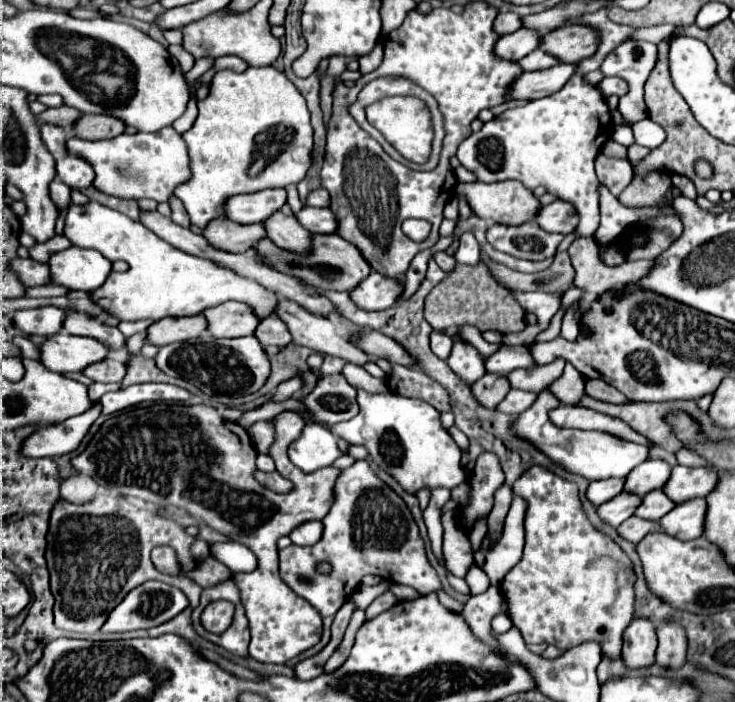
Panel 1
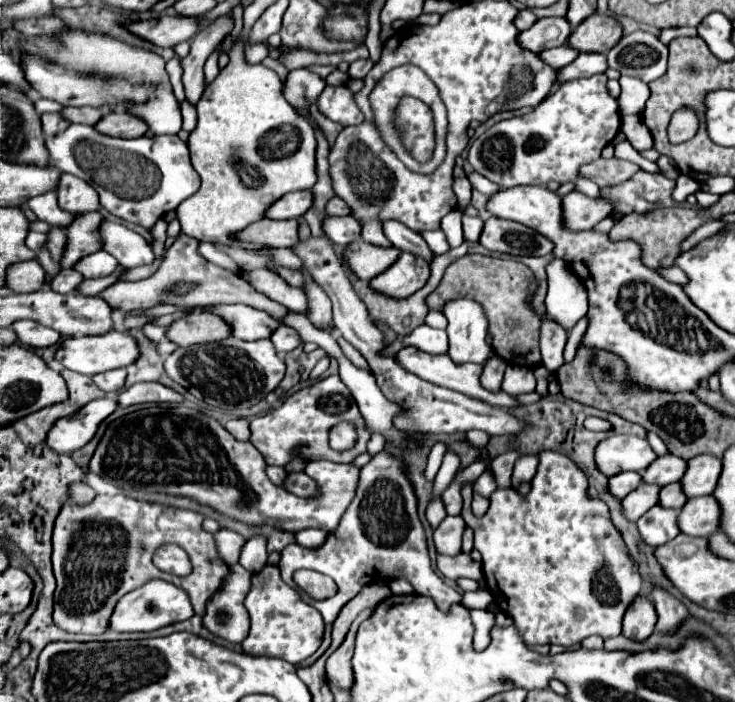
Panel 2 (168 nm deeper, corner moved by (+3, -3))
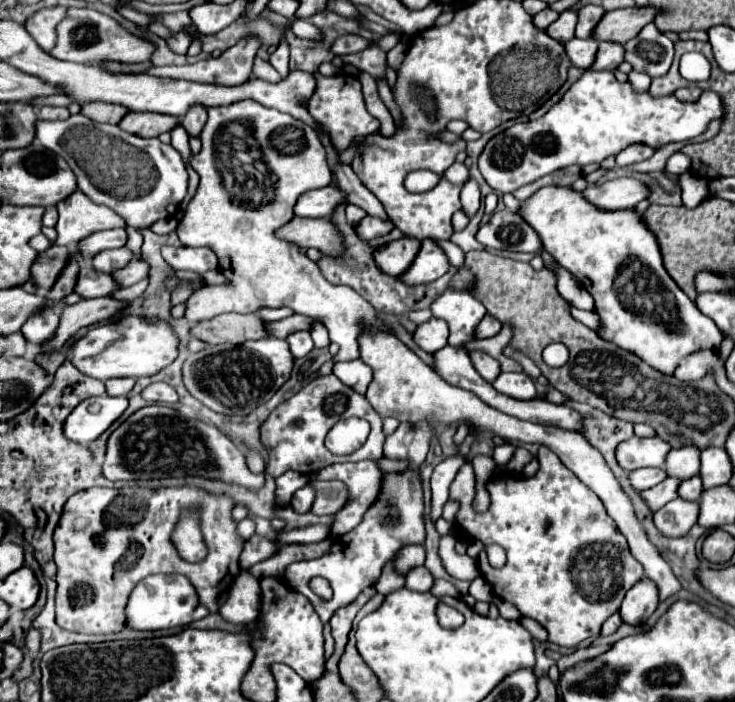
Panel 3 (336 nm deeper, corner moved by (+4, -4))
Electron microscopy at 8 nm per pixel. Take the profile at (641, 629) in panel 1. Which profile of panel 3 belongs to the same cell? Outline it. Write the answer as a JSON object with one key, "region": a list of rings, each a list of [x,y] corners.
{"region":[[[644,576],[626,592],[626,598],[620,608],[622,620],[632,626],[640,624],[642,620],[648,620],[648,616],[652,616],[652,612],[656,610],[658,600],[658,586]]]}

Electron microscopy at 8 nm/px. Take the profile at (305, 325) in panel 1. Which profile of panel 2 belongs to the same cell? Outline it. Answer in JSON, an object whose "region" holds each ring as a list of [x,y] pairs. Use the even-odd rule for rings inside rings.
{"region":[[[179,233],[179,237],[175,239],[175,243],[169,247],[161,267],[157,269],[155,275],[151,275],[149,279],[143,279],[143,281],[135,281],[135,283],[129,283],[129,281],[121,281],[121,283],[115,283],[111,287],[107,287],[103,293],[101,293],[103,299],[109,301],[111,307],[121,307],[125,311],[133,311],[133,309],[149,309],[153,305],[159,305],[159,303],[171,303],[171,305],[181,305],[181,307],[197,307],[197,305],[219,305],[219,303],[243,303],[243,305],[249,305],[249,307],[255,307],[255,309],[261,309],[261,311],[267,311],[273,319],[281,321],[285,319],[285,315],[289,313],[289,309],[273,299],[269,299],[267,295],[259,293],[249,281],[245,281],[243,277],[235,275],[233,271],[229,269],[223,269],[223,267],[217,267],[213,263],[209,263],[207,259],[203,259],[199,255],[199,239],[195,237],[189,237],[185,233]],[[183,281],[193,281],[197,287],[183,295],[183,297],[175,297],[169,289],[177,283],[183,283]]]}

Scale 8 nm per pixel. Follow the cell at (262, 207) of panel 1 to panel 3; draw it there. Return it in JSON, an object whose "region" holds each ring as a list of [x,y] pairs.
{"region":[[[326,186],[326,188],[318,188],[318,190],[312,190],[300,196],[294,208],[296,208],[296,216],[326,218],[334,214],[334,210],[340,204],[348,204],[346,192],[340,190],[338,186]]]}

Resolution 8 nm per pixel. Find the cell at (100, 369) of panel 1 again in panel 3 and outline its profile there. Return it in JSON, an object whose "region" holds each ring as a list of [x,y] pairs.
{"region":[[[112,378],[106,382],[106,394],[108,396],[128,396],[134,382],[136,382],[134,378]]]}

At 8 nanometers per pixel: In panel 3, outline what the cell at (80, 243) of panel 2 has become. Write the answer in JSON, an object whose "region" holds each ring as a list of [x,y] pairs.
{"region":[[[114,228],[114,230],[104,230],[104,232],[96,232],[96,234],[90,234],[90,238],[84,238],[80,244],[78,244],[78,250],[82,250],[82,258],[88,258],[88,256],[94,256],[102,250],[108,250],[108,248],[120,248],[128,242],[128,234],[124,228]]]}

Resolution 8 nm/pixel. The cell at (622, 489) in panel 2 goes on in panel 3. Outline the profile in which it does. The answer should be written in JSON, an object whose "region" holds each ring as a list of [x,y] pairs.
{"region":[[[640,468],[640,470],[632,470],[630,472],[630,482],[640,492],[660,484],[666,478],[668,478],[668,474],[666,474],[664,468]]]}

